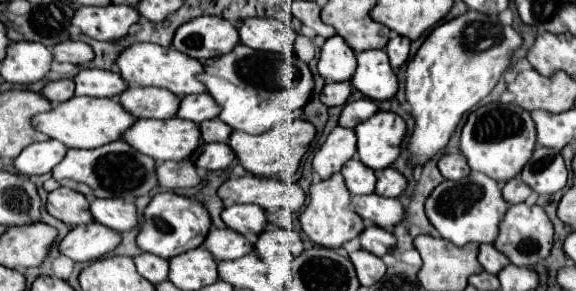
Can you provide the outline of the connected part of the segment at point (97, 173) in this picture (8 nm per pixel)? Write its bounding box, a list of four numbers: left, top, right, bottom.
[51,140,157,200]

